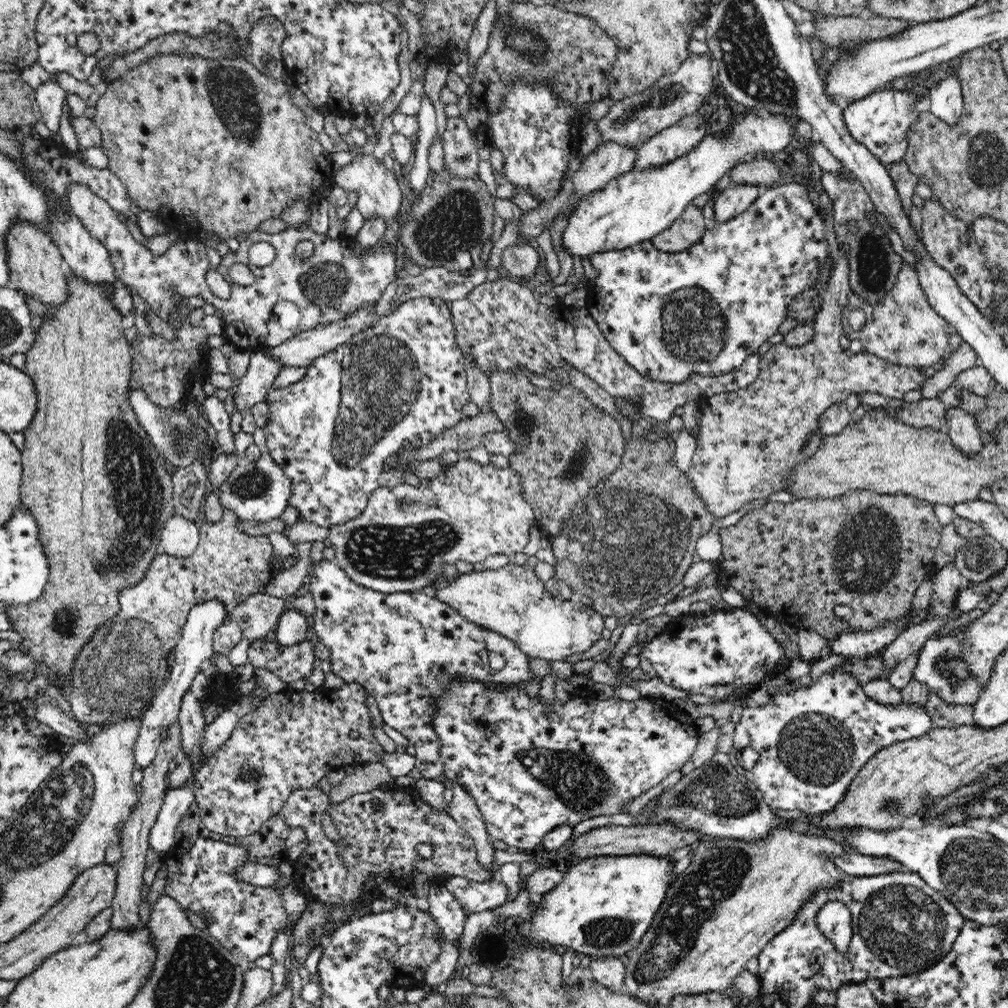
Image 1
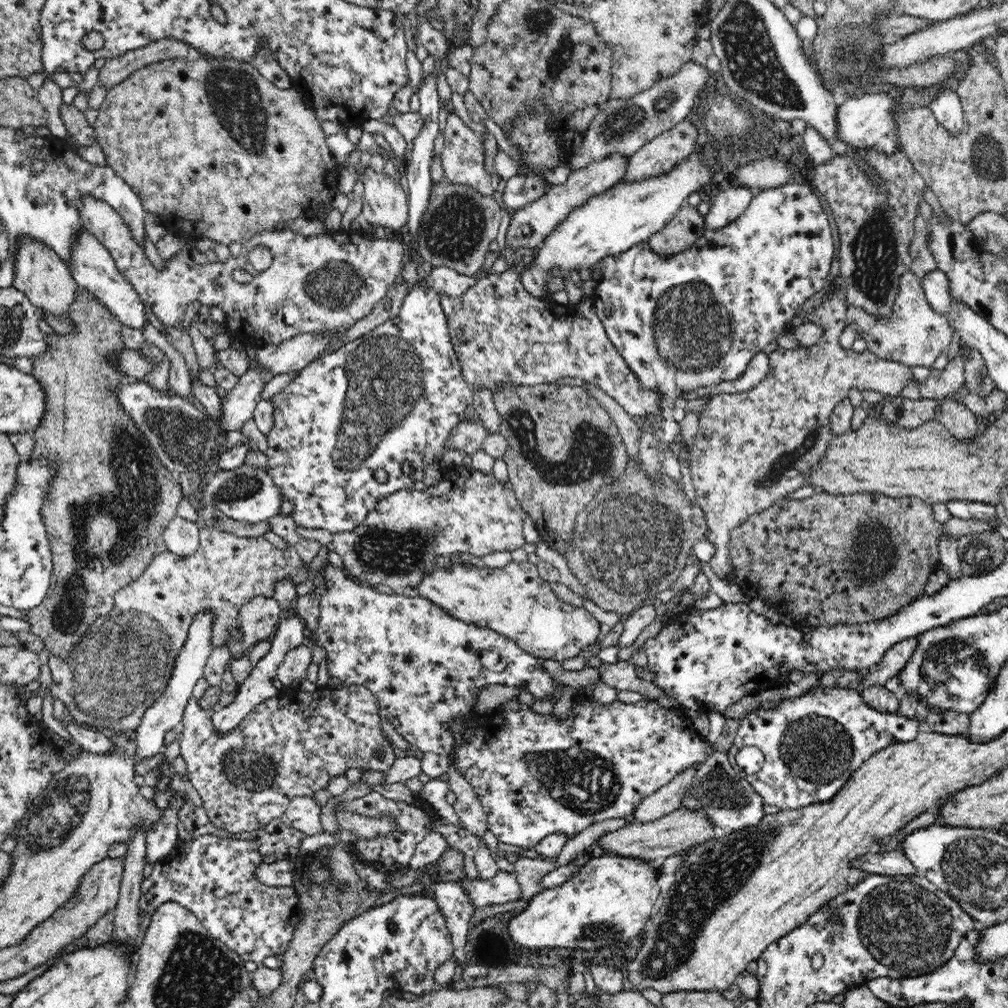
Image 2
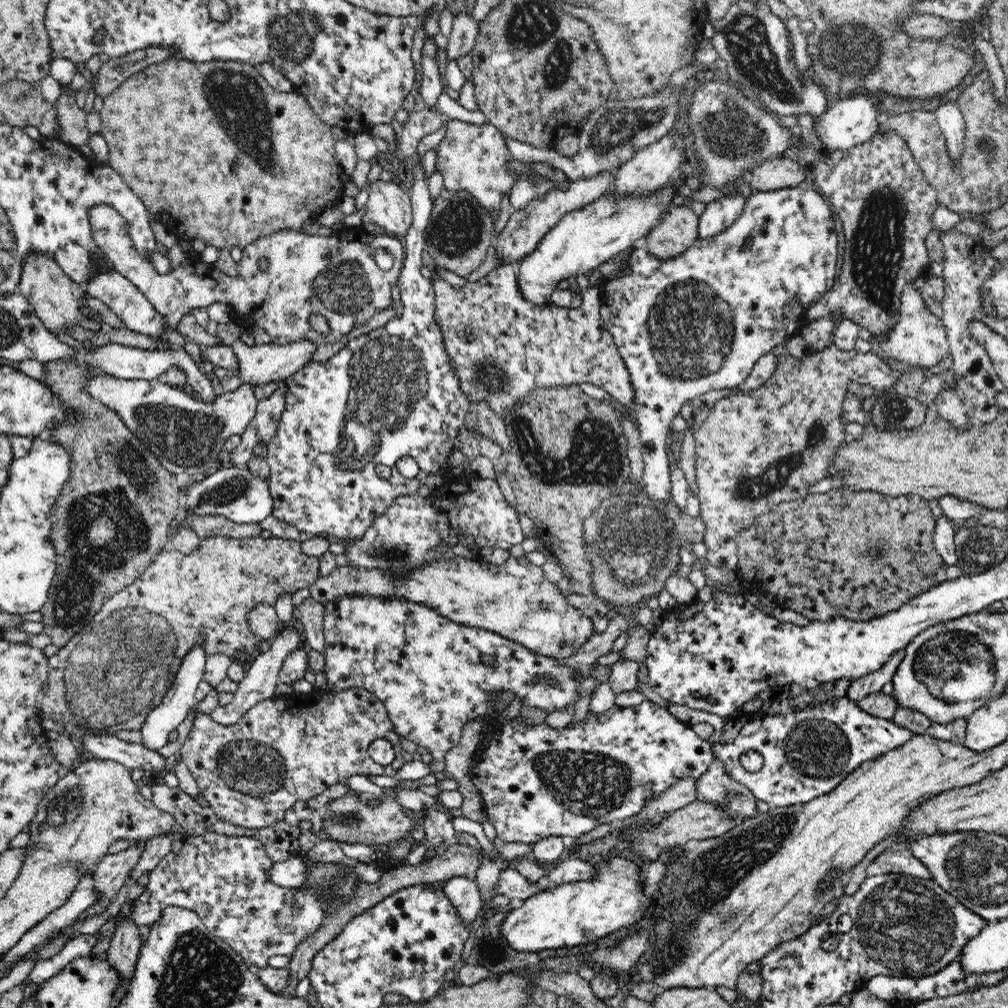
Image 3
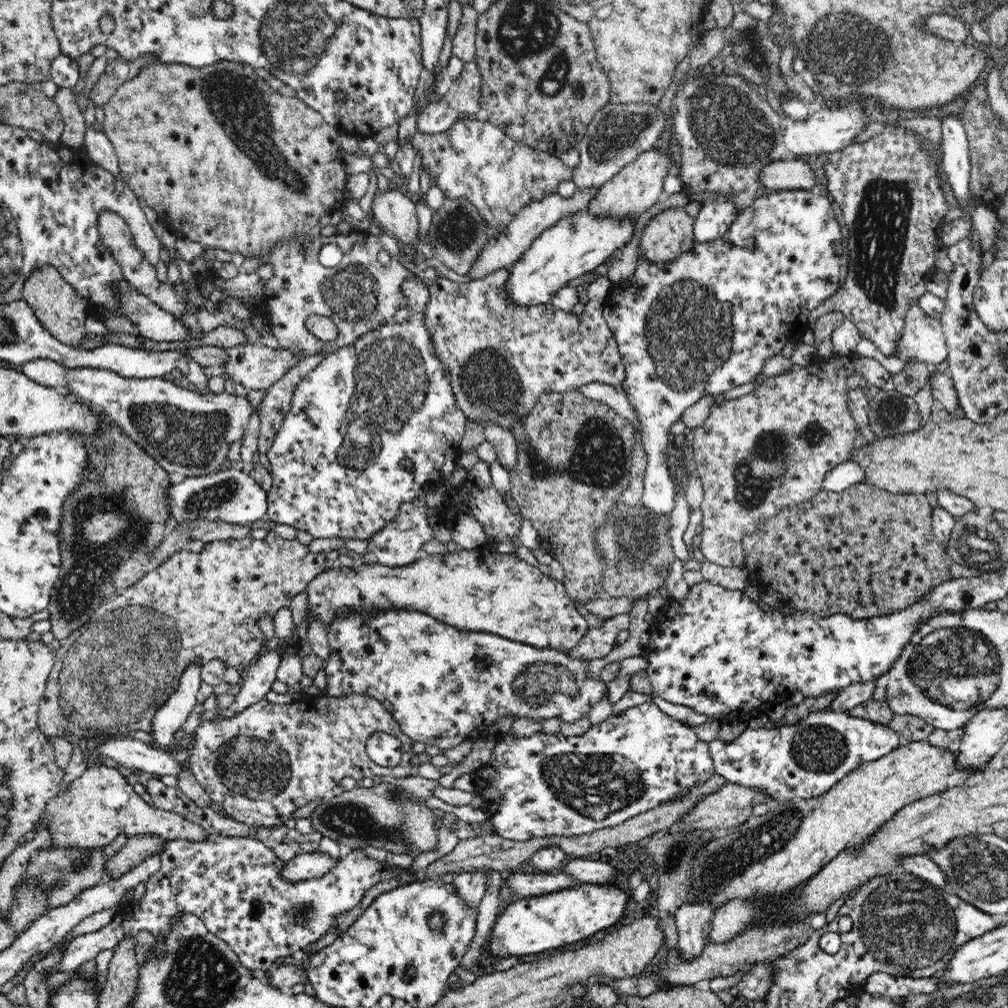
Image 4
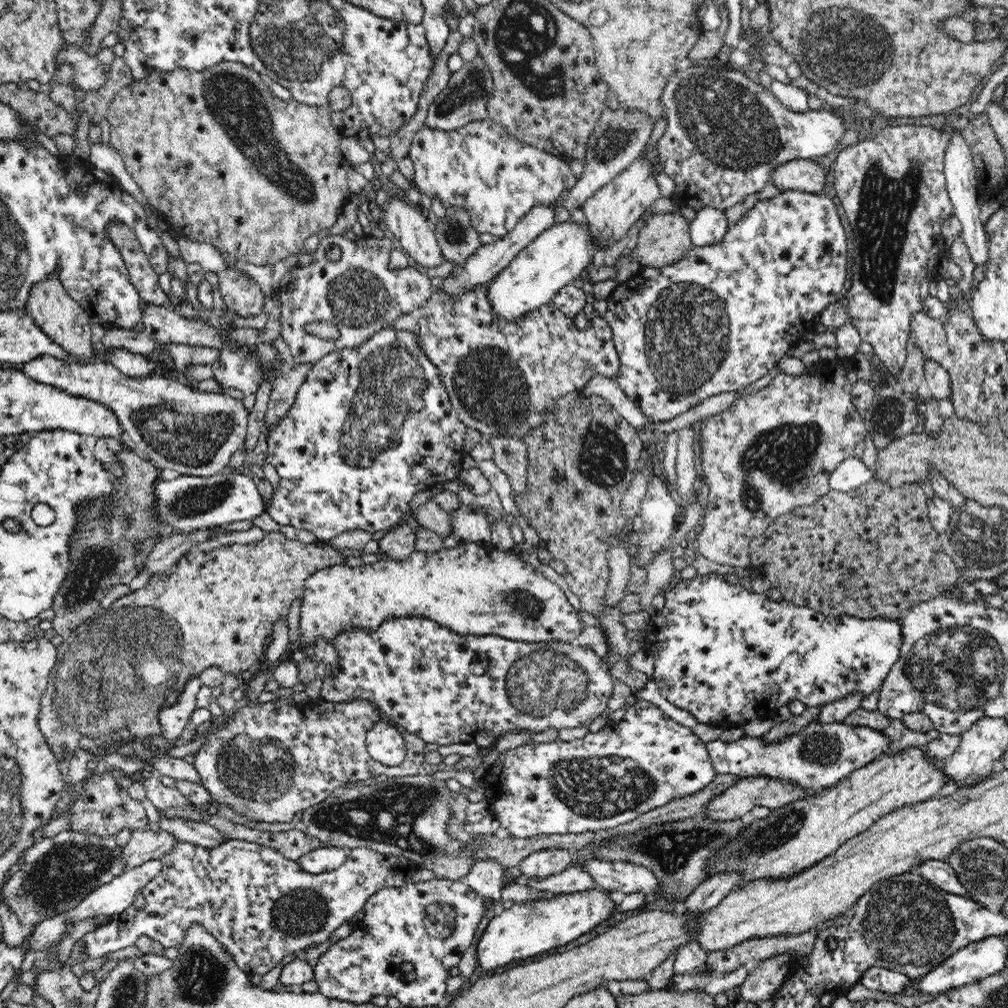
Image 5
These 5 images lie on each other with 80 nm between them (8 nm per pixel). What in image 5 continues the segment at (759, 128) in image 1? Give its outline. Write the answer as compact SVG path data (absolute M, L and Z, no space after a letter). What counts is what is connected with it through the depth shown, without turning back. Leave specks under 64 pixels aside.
M568 221L552 225L548 231L536 237L488 284L488 303L492 313L502 321L520 321L538 308L553 302L560 288L580 277L584 268L593 262L593 256L601 250L589 236L588 226Z

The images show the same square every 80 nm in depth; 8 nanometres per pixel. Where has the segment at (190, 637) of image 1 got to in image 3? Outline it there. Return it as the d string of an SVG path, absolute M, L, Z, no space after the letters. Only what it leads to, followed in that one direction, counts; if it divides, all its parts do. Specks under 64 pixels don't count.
M198 645L183 658L180 668L176 673L176 680L173 680L172 688L169 688L163 696L160 705L148 714L146 722L141 730L142 742L141 744L148 749L154 751L167 746L169 743L169 734L177 731L177 728L182 724L184 718L188 716L192 708L195 706L197 700L195 697L199 682L204 678L204 664L206 662L206 653L204 649Z

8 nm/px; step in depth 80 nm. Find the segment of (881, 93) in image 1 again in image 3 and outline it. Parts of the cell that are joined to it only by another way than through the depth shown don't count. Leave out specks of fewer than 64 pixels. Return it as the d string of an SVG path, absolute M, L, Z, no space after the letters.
M856 93L839 100L836 105L825 109L824 114L814 116L811 130L820 139L820 145L824 145L825 152L834 150L846 150L858 144L870 140L878 133L878 103L868 94Z

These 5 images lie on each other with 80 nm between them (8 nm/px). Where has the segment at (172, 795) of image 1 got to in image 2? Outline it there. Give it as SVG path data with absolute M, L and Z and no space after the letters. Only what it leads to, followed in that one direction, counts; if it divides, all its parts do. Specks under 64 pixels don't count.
M183 800L173 802L171 809L162 811L163 817L160 822L154 825L146 835L146 857L145 863L150 865L158 864L175 848L175 844L180 842L176 824L178 824L178 810L182 806Z

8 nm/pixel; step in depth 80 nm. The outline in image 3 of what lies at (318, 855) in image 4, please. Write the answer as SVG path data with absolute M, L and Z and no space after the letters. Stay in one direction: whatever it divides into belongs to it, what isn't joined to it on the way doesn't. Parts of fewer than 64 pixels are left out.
M302 857L276 862L269 872L269 879L286 888L298 888L308 880L312 867L313 863Z

